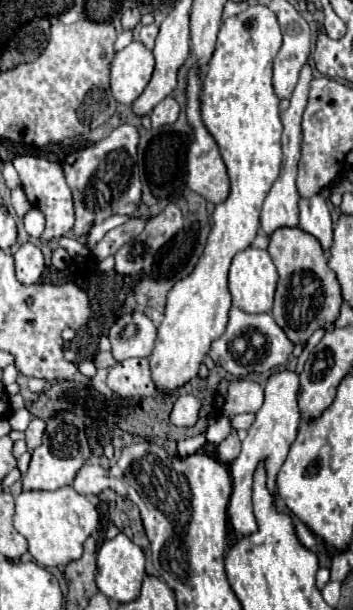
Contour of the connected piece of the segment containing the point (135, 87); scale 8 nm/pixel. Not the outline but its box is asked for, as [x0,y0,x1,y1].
[111,41,155,105]

